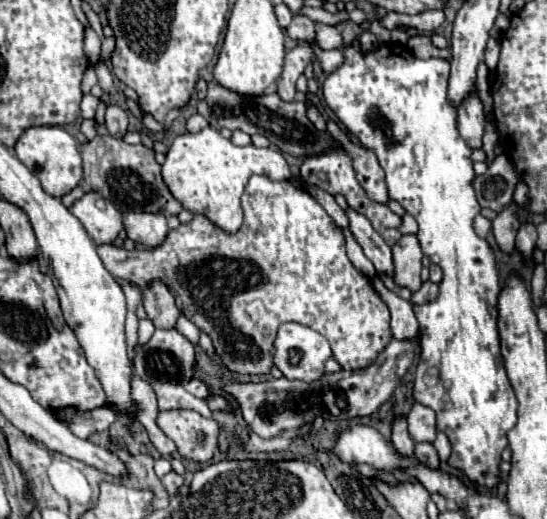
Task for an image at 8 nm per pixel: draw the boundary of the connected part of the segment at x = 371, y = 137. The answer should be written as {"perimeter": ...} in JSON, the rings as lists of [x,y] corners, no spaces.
{"perimeter":[[[359,42],[343,46],[341,50],[345,54],[345,62],[325,80],[325,102],[345,124],[345,128],[363,146],[371,148],[377,154],[379,164],[385,170],[389,196],[417,220],[417,238],[423,254],[443,270],[439,298],[429,304],[415,306],[419,320],[421,360],[417,364],[413,398],[415,402],[435,412],[437,430],[449,438],[449,466],[463,472],[463,476],[477,486],[495,488],[501,482],[499,464],[501,452],[507,448],[507,432],[517,422],[517,398],[507,380],[503,356],[499,350],[497,296],[501,292],[501,286],[495,268],[495,256],[487,240],[479,238],[473,230],[473,218],[481,210],[473,190],[475,172],[469,158],[473,150],[459,136],[457,112],[447,102],[449,60],[419,60],[401,44],[381,44],[369,54],[361,52]]]}

